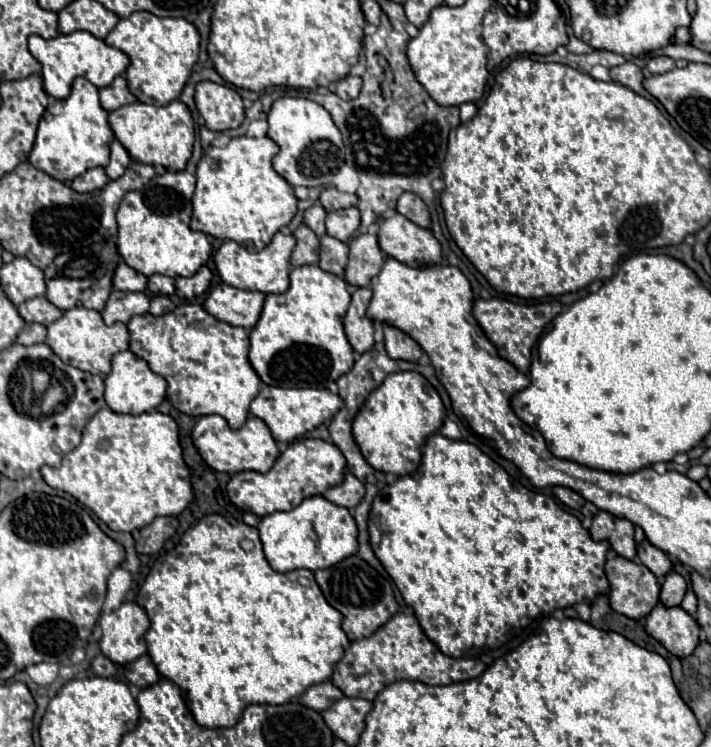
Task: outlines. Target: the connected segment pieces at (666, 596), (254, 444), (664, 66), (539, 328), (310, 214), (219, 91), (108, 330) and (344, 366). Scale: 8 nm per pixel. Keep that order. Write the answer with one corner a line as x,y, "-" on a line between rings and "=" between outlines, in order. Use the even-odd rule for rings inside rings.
676,572
666,574
660,592
660,602
666,606
680,606
684,594
686,594
686,580
=
218,414
200,416
192,430
192,440
194,440
200,456
208,462
208,466
212,466
218,472
228,472
228,474
244,472
244,470
268,472
274,466
276,458
280,456
278,444
272,438
270,428
266,426
266,422
262,422
256,416
250,416
240,430
232,430
228,426
228,422
=
652,56
648,62
646,62
646,70
650,74
664,74
668,70
674,68
674,60
668,58
668,56
=
490,298
490,300
478,300
474,304
474,318
482,326
484,334
496,344
502,358
510,360
520,372
530,372
530,356
532,346
544,332
546,324
554,320
554,316
562,310
560,302
550,304
518,304
504,298
=
316,202
314,206
310,206
306,212
304,212
304,224
310,226
318,236
324,236
326,234
326,228
324,228
324,218
326,218
326,210
320,202
=
200,82
196,84
196,106
200,116
206,120
210,130
228,130
238,128
244,122
244,104
236,90
214,84
=
80,306
80,308
66,310
62,314
62,318
58,318
56,322
52,322
48,326
46,344
62,358
62,362
72,364
72,366
76,366
84,372
90,372
90,374
106,376
112,366
112,356
122,350
128,350
130,334
128,334
126,324
116,322
112,326
106,326
100,312
=
300,266
300,268
292,268
290,272
290,288
284,294
268,294
266,302
264,302
264,310
262,316
258,320
258,324
250,330
250,362
254,366
254,370
258,372
258,376
262,378
262,382
270,384
270,386
282,386
282,388
324,388
328,382
336,382
342,374
346,374
352,364
354,364
354,348
350,346
346,334
344,334
344,324
342,318
346,314
350,306
350,292
348,292
348,284
344,278
324,272
320,266

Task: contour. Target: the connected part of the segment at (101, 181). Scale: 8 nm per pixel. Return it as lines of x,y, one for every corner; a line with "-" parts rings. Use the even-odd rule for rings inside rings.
90,168
82,176
72,180
72,188
76,192
94,192
94,190
100,190
102,186
106,186
106,182
108,182
108,178
106,178
104,168

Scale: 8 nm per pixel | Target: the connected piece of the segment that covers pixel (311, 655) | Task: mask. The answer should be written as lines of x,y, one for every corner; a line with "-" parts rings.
222,514
204,516
196,526
192,526
182,536
180,544
172,552
164,554
156,560
156,564
152,566
148,578
144,580
144,584
140,588
138,604
146,608
148,618
152,622
150,630
146,632
146,644
148,644
148,654
152,658
152,662
156,664
158,672
164,678
172,680
174,684
178,684
182,688
182,692
188,698
188,708
192,710
196,722
206,728
230,728
238,722
238,718
242,718
244,708
250,704
284,704
284,702
290,702
292,698
298,698
310,686
330,680
334,666
342,658
344,650
350,646
348,636
342,630
342,614
326,602
320,586
314,580
314,572
304,570
304,568
290,570
290,572
272,570
272,566
266,562
266,556
262,552
262,542
260,542
258,530
254,526
246,526
244,522
240,522
232,516
222,516

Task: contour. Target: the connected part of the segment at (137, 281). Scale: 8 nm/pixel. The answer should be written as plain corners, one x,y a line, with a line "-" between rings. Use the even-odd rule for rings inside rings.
124,262
118,264
114,272
114,288
116,290
126,290
126,292
144,292
148,284
148,278
144,274
138,274

